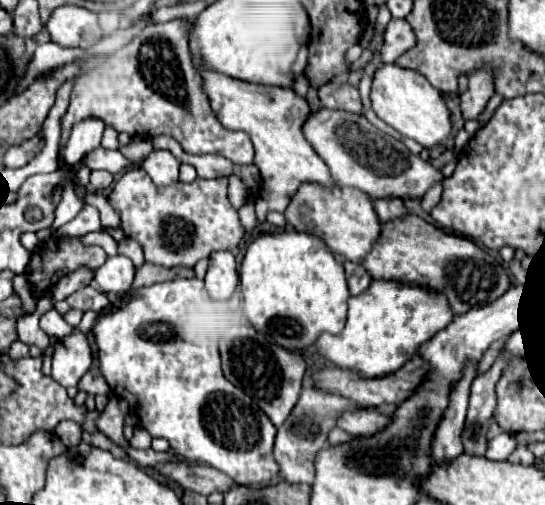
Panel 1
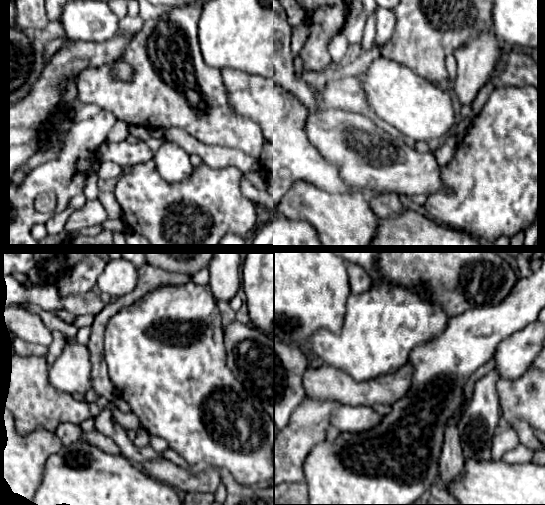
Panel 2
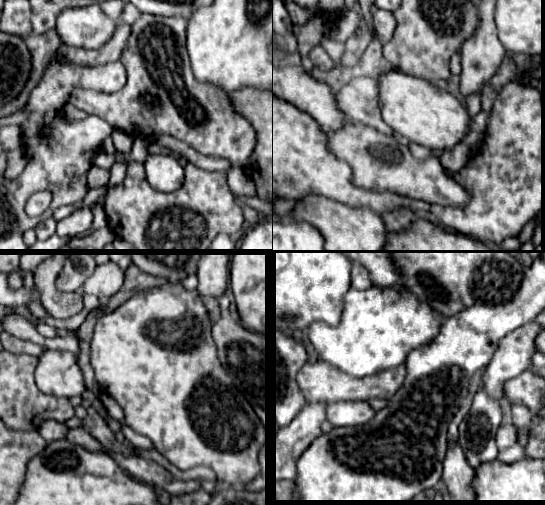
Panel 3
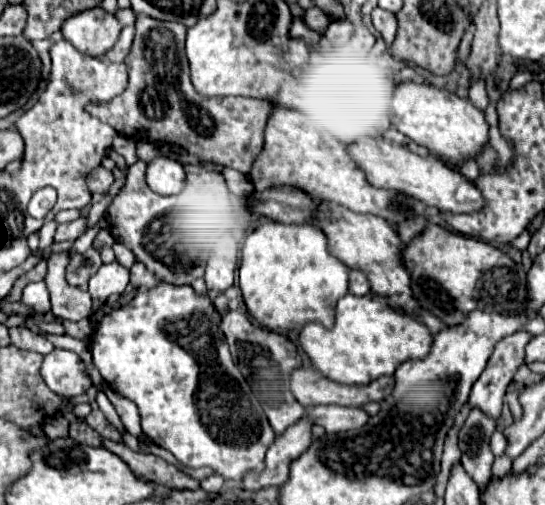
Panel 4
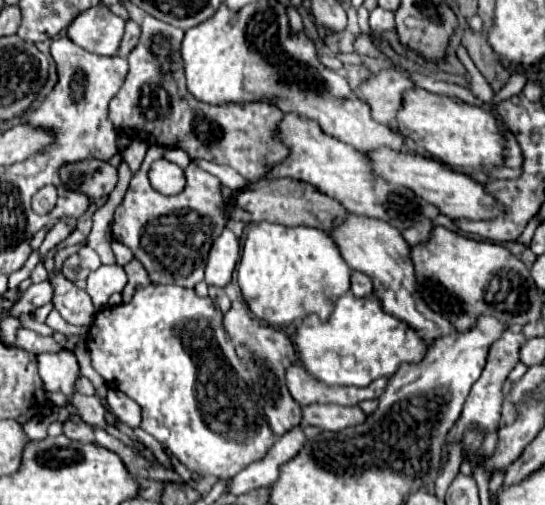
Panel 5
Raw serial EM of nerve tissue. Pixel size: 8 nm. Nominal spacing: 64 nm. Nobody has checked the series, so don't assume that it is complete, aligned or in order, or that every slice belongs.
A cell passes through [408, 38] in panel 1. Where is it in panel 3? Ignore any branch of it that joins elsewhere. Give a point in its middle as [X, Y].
[384, 23]

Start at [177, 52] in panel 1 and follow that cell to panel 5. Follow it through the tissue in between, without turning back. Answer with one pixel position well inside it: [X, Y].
[153, 107]

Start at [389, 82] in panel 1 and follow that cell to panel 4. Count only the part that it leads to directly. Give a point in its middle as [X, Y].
[451, 128]

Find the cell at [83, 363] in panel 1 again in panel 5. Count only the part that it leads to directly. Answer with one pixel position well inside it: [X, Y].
[59, 372]

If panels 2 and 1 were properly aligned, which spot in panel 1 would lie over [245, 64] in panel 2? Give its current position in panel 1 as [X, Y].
[236, 73]

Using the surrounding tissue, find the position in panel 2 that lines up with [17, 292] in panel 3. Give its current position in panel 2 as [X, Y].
[29, 291]

